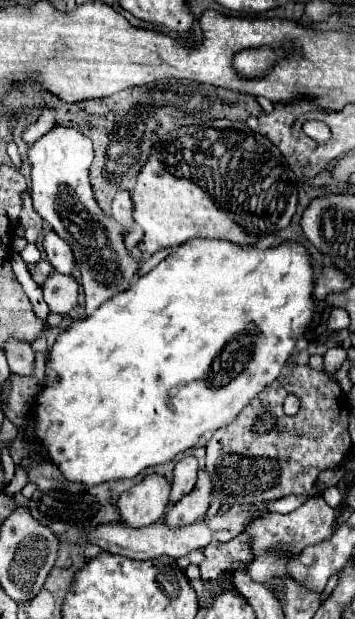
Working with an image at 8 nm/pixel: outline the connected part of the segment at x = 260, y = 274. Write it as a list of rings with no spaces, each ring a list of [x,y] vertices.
[[[221,239],[187,241],[185,245],[171,251],[171,255],[165,257],[147,275],[141,275],[139,281],[133,283],[127,291],[105,301],[93,315],[75,319],[65,331],[59,333],[59,337],[53,343],[53,349],[47,355],[49,357],[45,371],[47,383],[43,391],[37,395],[33,405],[35,437],[45,445],[51,463],[57,465],[57,469],[65,479],[85,485],[99,485],[117,479],[133,479],[145,467],[171,461],[177,453],[191,449],[199,437],[211,435],[223,425],[229,425],[241,413],[241,409],[247,407],[249,401],[279,375],[279,371],[283,369],[283,365],[287,363],[287,359],[295,349],[295,341],[307,331],[315,315],[317,303],[313,301],[311,295],[313,295],[313,269],[309,265],[309,253],[305,251],[305,247],[297,243],[283,243],[275,249],[263,251],[257,247],[241,247]]]

